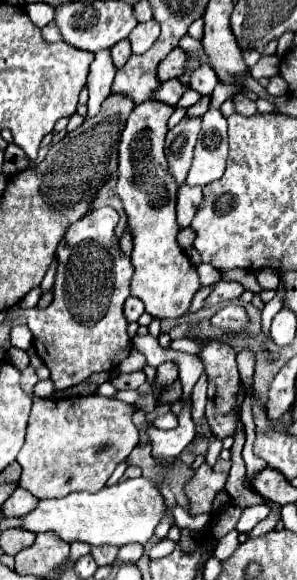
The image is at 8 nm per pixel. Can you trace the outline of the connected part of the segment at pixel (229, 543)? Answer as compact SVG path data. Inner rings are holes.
M230 530L230 534L226 534L224 538L220 538L216 542L216 558L218 560L226 560L238 546L238 532L236 530Z

